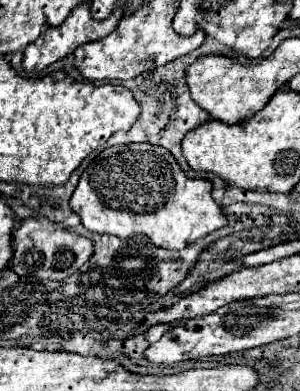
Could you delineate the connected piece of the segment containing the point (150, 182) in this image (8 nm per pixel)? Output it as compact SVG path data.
M148 143L116 145L104 149L82 173L76 191L70 199L72 211L82 219L82 225L96 233L108 233L118 239L130 239L134 235L146 235L156 247L180 251L194 243L196 239L206 237L208 233L222 229L226 217L220 205L210 195L212 183L206 179L190 179L184 175L176 159L164 149Z

